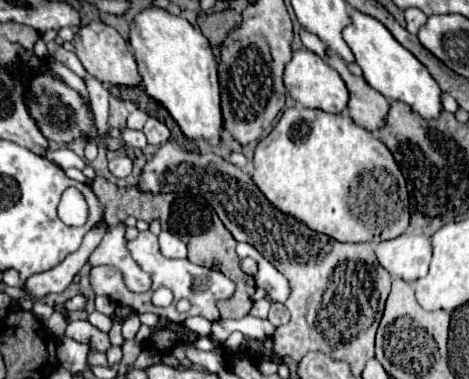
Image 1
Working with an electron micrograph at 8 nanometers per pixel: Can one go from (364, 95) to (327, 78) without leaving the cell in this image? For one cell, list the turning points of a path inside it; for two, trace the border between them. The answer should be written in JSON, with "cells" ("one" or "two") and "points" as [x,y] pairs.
{"cells":"two","points":[[326,60],[339,73],[349,90],[348,112]]}

